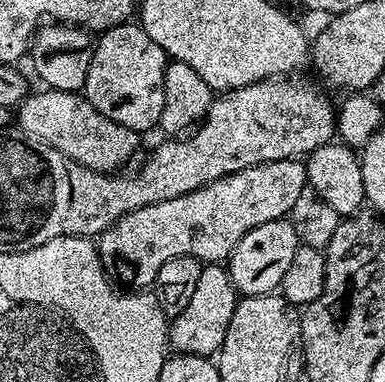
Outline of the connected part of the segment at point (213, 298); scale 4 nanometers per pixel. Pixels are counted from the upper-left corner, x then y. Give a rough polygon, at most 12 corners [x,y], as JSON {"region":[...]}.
{"region":[[203,265],[169,349],[217,355],[239,297],[225,265]]}

